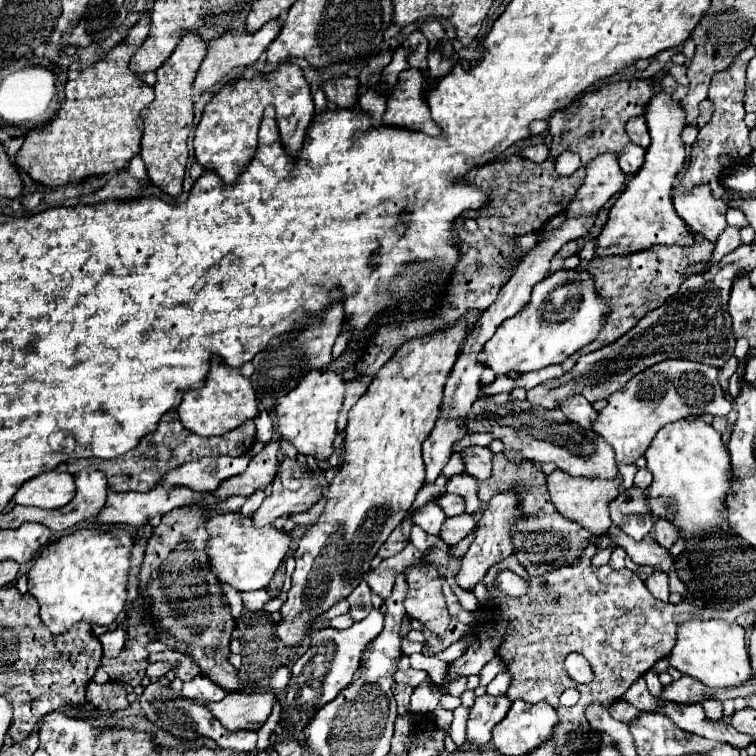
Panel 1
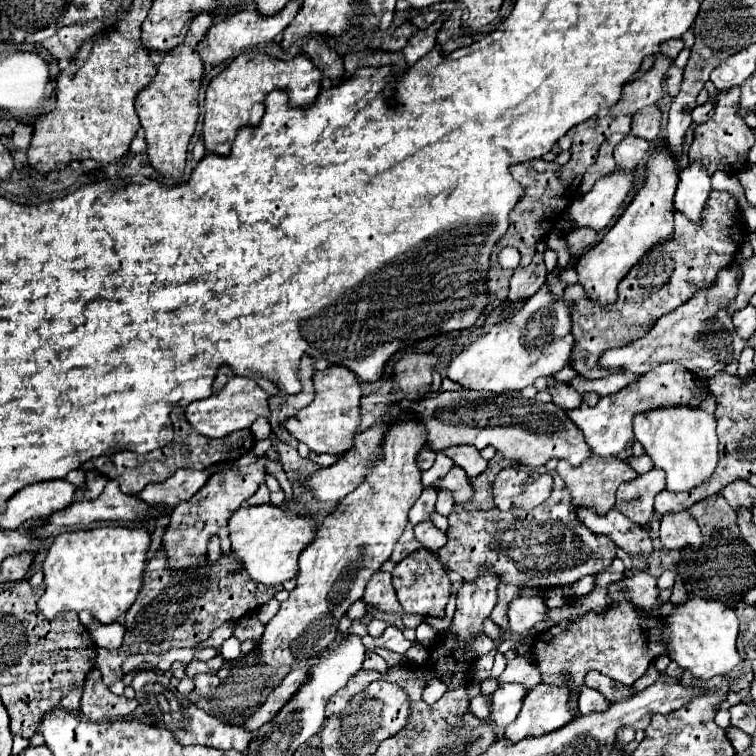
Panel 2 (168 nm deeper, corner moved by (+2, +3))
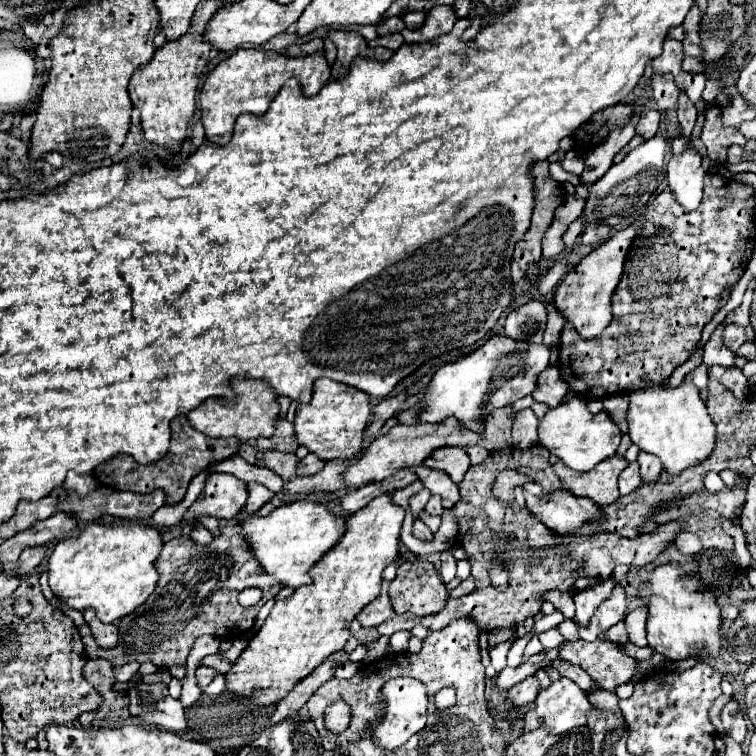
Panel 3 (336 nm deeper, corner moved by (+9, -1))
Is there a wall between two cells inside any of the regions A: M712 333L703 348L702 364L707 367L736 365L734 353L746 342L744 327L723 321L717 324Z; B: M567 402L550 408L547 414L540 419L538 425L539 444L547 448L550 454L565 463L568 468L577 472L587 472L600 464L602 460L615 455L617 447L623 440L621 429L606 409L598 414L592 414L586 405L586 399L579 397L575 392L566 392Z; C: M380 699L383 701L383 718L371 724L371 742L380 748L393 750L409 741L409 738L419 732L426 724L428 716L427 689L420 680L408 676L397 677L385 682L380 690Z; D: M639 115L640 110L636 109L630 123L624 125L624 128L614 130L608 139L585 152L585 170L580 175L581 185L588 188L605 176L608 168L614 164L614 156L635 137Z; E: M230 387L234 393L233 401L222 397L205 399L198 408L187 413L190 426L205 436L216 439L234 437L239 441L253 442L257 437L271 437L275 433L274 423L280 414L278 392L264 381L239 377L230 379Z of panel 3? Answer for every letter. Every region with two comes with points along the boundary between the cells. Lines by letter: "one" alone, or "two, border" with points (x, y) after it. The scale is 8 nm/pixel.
A: two, border (727, 324), (724, 327), (722, 339), (723, 343), (734, 352)
B: one
C: one
D: one
E: one

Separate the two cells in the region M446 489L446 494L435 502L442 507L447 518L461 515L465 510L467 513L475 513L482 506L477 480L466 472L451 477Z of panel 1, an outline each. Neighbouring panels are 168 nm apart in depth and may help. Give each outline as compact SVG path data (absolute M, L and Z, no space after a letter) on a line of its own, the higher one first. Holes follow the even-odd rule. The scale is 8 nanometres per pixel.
M466 472L451 477L446 484L446 489L448 494L456 494L464 498L467 513L475 513L482 506L477 480Z
M446 492L442 497L436 499L435 502L442 507L447 518L461 515L465 511L464 498L456 494L448 494Z

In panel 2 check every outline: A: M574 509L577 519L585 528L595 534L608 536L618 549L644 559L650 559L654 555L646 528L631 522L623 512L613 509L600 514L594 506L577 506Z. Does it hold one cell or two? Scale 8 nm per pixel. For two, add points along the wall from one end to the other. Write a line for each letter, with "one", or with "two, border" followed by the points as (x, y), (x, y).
A: one

